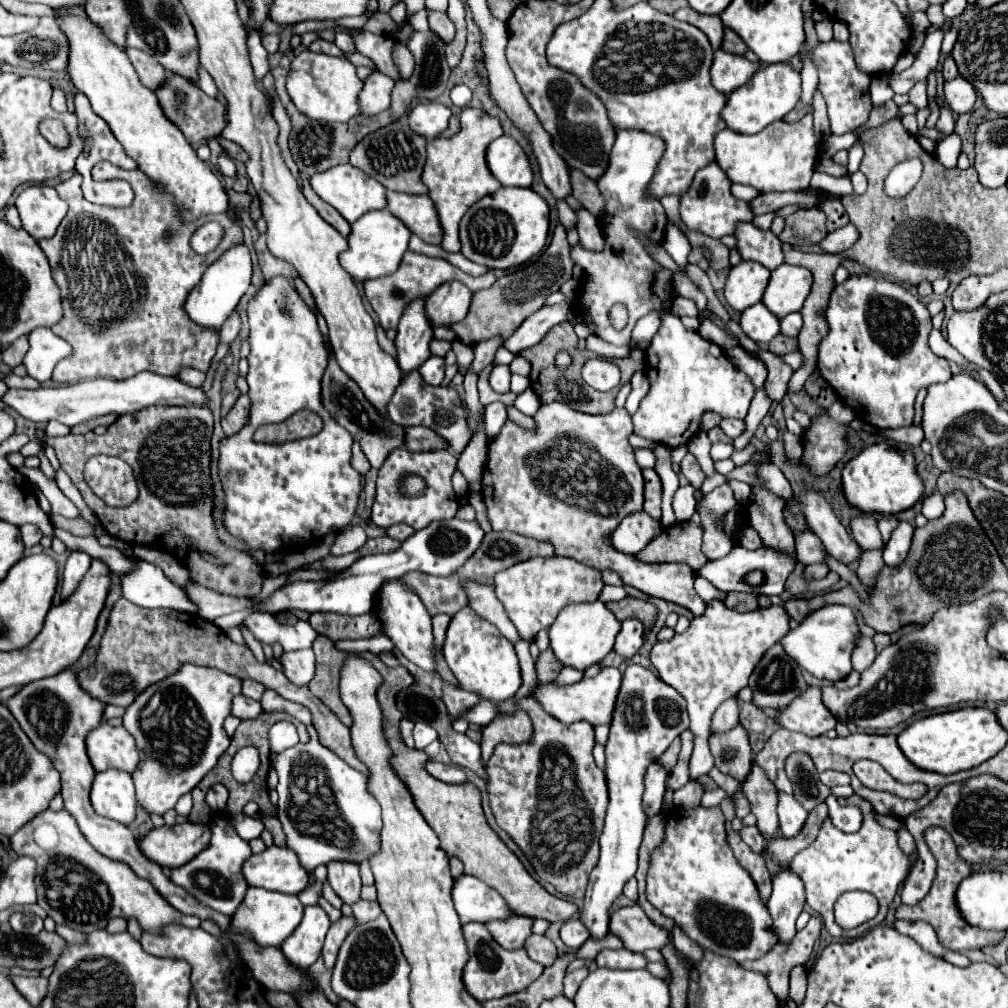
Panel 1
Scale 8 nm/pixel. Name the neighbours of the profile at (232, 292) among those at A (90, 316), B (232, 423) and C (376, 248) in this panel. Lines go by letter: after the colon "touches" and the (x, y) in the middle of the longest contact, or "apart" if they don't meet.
A: touches (196, 285)
B: apart
C: apart

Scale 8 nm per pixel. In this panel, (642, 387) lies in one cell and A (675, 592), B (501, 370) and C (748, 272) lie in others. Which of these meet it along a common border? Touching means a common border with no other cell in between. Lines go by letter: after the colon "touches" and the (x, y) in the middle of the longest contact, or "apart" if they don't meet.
A: touches (627, 411)
B: apart
C: apart

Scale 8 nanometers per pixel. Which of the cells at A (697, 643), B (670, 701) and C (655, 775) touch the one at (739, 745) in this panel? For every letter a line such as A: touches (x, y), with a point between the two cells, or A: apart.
A: touches (710, 750)
B: apart
C: apart

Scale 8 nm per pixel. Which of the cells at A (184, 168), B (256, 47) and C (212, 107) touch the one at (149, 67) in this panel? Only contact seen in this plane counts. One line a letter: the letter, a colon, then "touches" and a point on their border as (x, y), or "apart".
A: touches (136, 72)
B: apart
C: touches (163, 83)

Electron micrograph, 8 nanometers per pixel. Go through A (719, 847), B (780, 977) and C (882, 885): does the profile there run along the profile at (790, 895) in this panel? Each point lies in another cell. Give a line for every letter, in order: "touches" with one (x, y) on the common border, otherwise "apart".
A: touches (773, 923)
B: touches (789, 941)
C: touches (801, 881)

